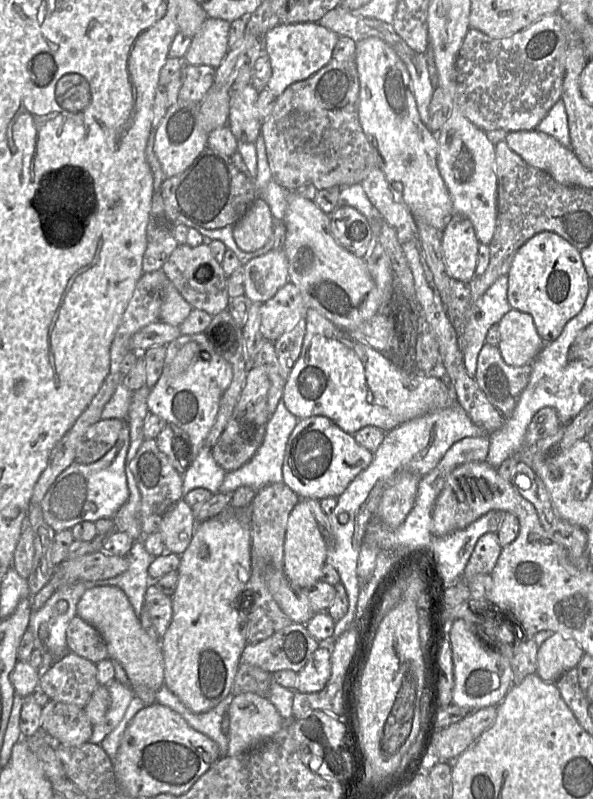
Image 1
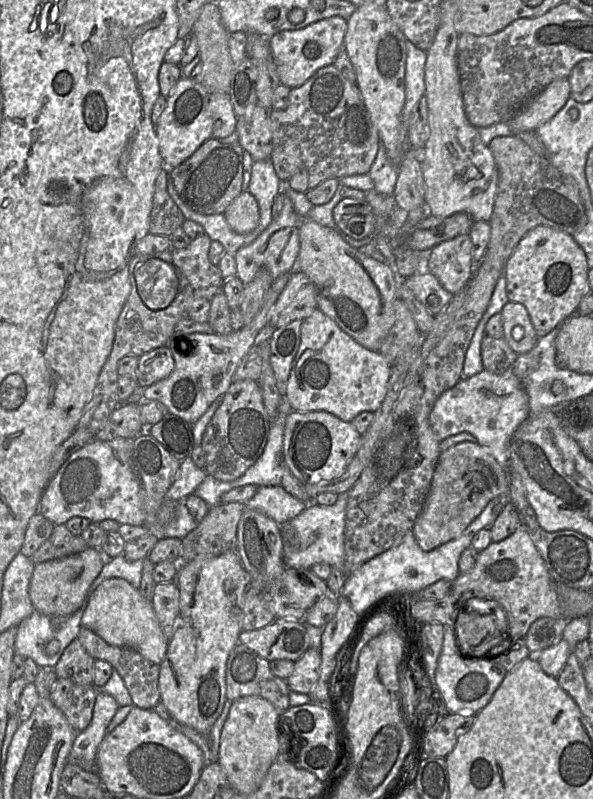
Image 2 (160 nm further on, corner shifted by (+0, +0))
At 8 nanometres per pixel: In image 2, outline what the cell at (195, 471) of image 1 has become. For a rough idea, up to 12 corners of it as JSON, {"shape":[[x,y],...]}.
{"shape":[[190,455],[179,466],[165,500],[184,501],[207,475]]}

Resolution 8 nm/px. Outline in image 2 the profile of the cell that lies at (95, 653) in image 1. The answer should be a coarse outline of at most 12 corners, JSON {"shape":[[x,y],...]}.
{"shape":[[83,626],[77,639],[119,673],[132,704],[160,701],[160,665]]}

